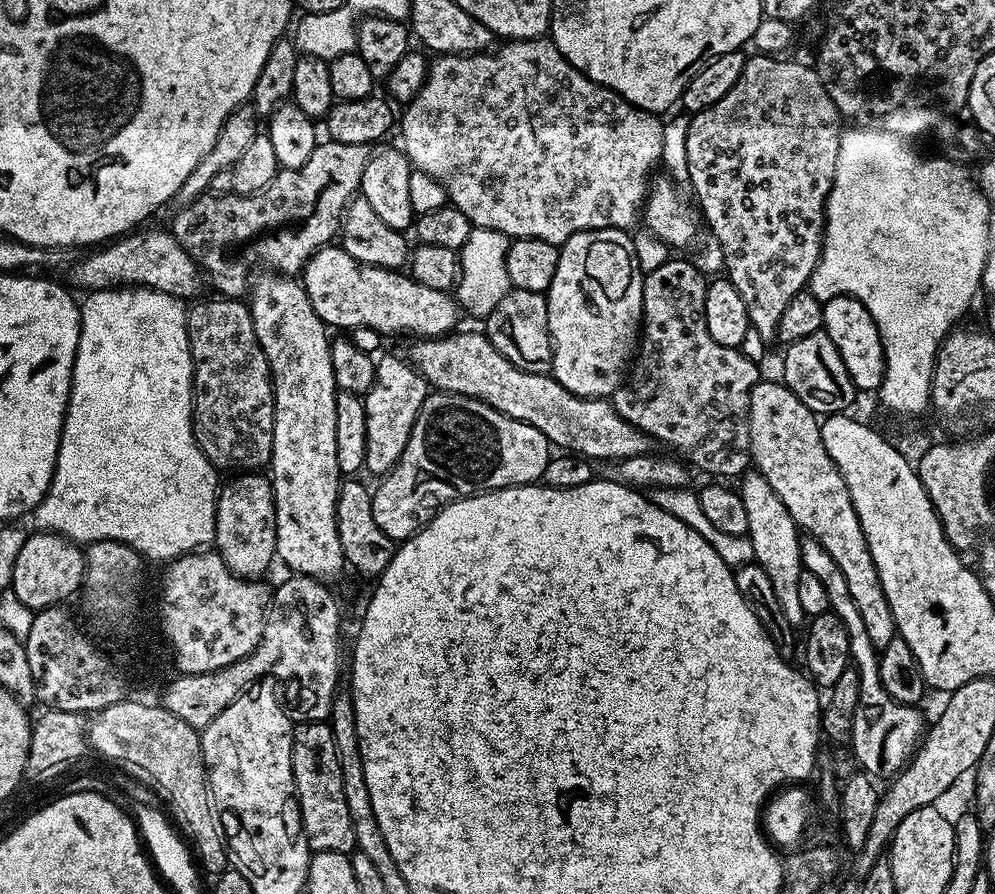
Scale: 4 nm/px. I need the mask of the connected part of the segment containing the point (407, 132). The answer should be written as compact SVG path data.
M551 39L509 40L501 45L501 48L496 46L472 56L437 55L429 63L424 85L403 109L404 117L398 120L398 132L400 128L400 136L404 139L402 151L408 157L408 163L415 171L430 174L430 178L434 178L434 182L444 188L451 204L462 210L462 214L466 214L475 227L489 228L509 238L538 238L542 242L561 246L580 231L599 228L635 229L648 199L652 167L661 163L665 121L657 113L642 110L614 90L586 78L586 74L570 66L568 59L556 49Z

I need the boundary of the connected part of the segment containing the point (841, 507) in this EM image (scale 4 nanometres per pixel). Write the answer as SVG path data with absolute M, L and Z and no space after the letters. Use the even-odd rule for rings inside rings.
M764 378L754 386L746 417L751 463L755 471L764 476L766 482L770 482L770 490L782 498L782 506L786 506L790 518L801 533L819 542L826 554L834 558L862 614L866 634L879 650L890 646L890 642L898 635L894 614L890 614L890 602L886 602L880 576L876 572L842 474L838 466L834 466L830 454L826 454L826 446L822 446L820 425L816 413L806 407L783 382L776 381L775 384Z

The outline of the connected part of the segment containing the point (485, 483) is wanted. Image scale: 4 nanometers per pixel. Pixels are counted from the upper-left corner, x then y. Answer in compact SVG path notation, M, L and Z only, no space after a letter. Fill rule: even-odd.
M429 391L428 397L422 402L422 410L418 410L418 418L414 418L414 426L410 430L406 448L402 450L402 458L398 458L398 462L392 468L392 471L377 483L380 485L374 488L372 492L374 522L378 522L378 530L382 530L382 534L386 534L394 541L403 542L408 537L416 535L440 511L443 505L450 504L453 500L460 500L464 496L475 496L477 492L486 492L493 488L510 488L514 484L537 483L543 477L549 459L550 445L548 439L534 426L530 426L521 420L510 418L506 414L494 410L489 404L482 403L481 400L475 400L469 396L459 396L453 392Z

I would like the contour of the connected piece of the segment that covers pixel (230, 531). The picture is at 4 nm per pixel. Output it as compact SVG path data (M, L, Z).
M249 470L243 474L236 474L231 477L232 480L228 485L221 487L219 489L216 498L216 538L214 541L215 547L218 549L221 558L223 558L227 563L229 568L236 573L237 576L241 578L256 578L259 577L259 572L264 572L268 567L271 566L272 560L277 559L276 554L276 507L274 506L274 494L272 493L272 481L267 475L261 474L256 470Z

